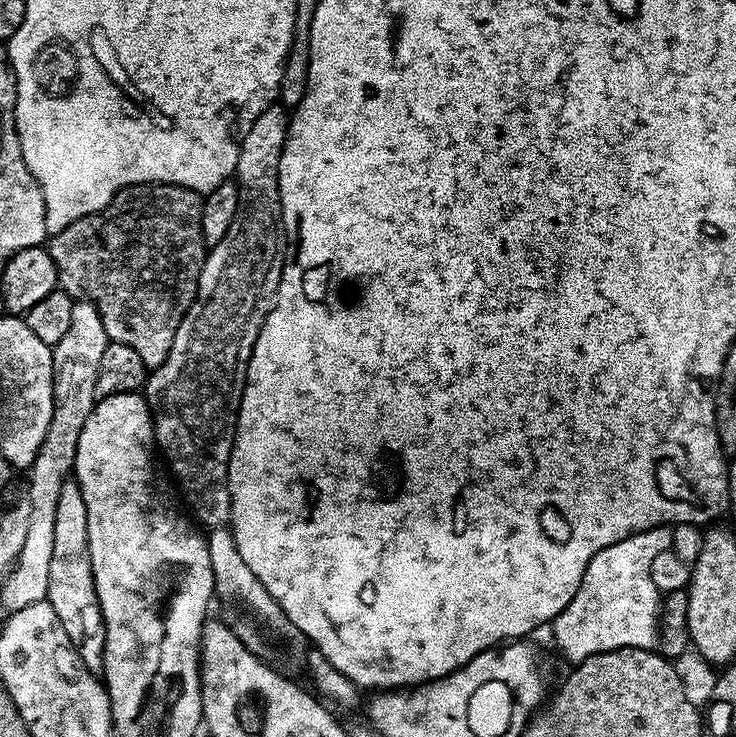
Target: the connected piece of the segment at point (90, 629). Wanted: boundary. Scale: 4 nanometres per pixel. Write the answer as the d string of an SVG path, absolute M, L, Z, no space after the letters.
M68 479L62 486L62 494L58 497L58 510L54 510L54 554L50 554L50 586L47 602L54 606L54 614L58 614L58 622L66 634L70 634L70 642L76 648L78 658L88 669L95 673L104 670L104 619L98 602L98 594L94 586L94 570L90 562L88 549L88 527L86 526L86 502L82 498L82 490L75 479Z

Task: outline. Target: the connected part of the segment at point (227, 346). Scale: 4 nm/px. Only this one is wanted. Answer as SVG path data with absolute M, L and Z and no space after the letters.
M273 106L262 110L262 114L254 118L254 126L246 130L246 138L242 138L240 143L238 166L234 173L234 183L238 190L238 210L234 214L234 222L230 222L230 230L226 230L222 242L211 245L210 251L205 255L196 297L190 310L182 318L182 326L178 326L178 334L174 334L174 346L170 346L166 362L151 369L146 381L146 399L148 409L152 411L155 447L164 451L169 464L167 467L170 472L172 467L171 475L174 480L176 475L175 483L178 488L180 483L180 488L184 491L183 503L190 509L191 515L208 530L225 527L232 515L228 463L236 437L236 418L240 415L244 379L260 327L264 325L264 319L276 303L276 291L284 269L286 237L284 215L280 209L278 166L286 142L289 119L289 113L283 107Z

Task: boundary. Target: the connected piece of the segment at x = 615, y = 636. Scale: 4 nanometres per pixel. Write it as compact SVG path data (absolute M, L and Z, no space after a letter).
M656 525L594 554L574 598L552 623L556 644L571 665L614 649L650 650L657 645L662 594L654 585L650 569L656 555L671 549L672 529L671 525Z

